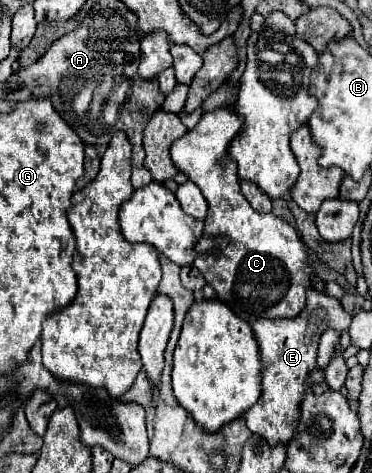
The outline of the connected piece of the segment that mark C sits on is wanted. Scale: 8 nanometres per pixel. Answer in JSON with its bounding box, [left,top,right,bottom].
[170,108,312,324]

